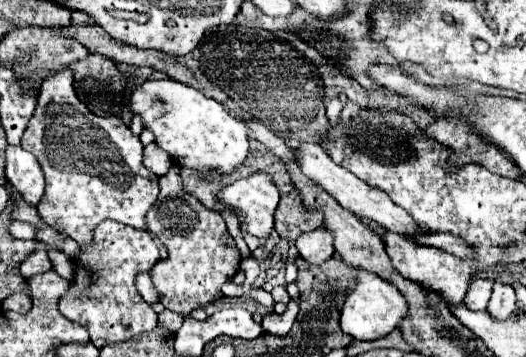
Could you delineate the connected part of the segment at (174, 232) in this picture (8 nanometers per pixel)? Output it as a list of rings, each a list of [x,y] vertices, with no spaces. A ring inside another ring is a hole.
[[[156,143],[144,147],[144,165],[148,169],[170,167],[170,171],[160,177],[158,201],[150,207],[146,215],[146,229],[154,233],[168,249],[168,257],[164,261],[158,261],[150,275],[156,289],[160,291],[160,303],[170,311],[188,315],[198,307],[214,303],[220,297],[220,287],[230,281],[240,269],[240,251],[232,235],[228,233],[224,219],[216,211],[212,211],[212,207],[226,207],[216,199],[216,191],[222,181],[212,171],[180,169],[180,183],[176,163],[172,165],[170,155],[166,155],[164,149],[160,149]],[[182,185],[186,193],[182,191]]]

